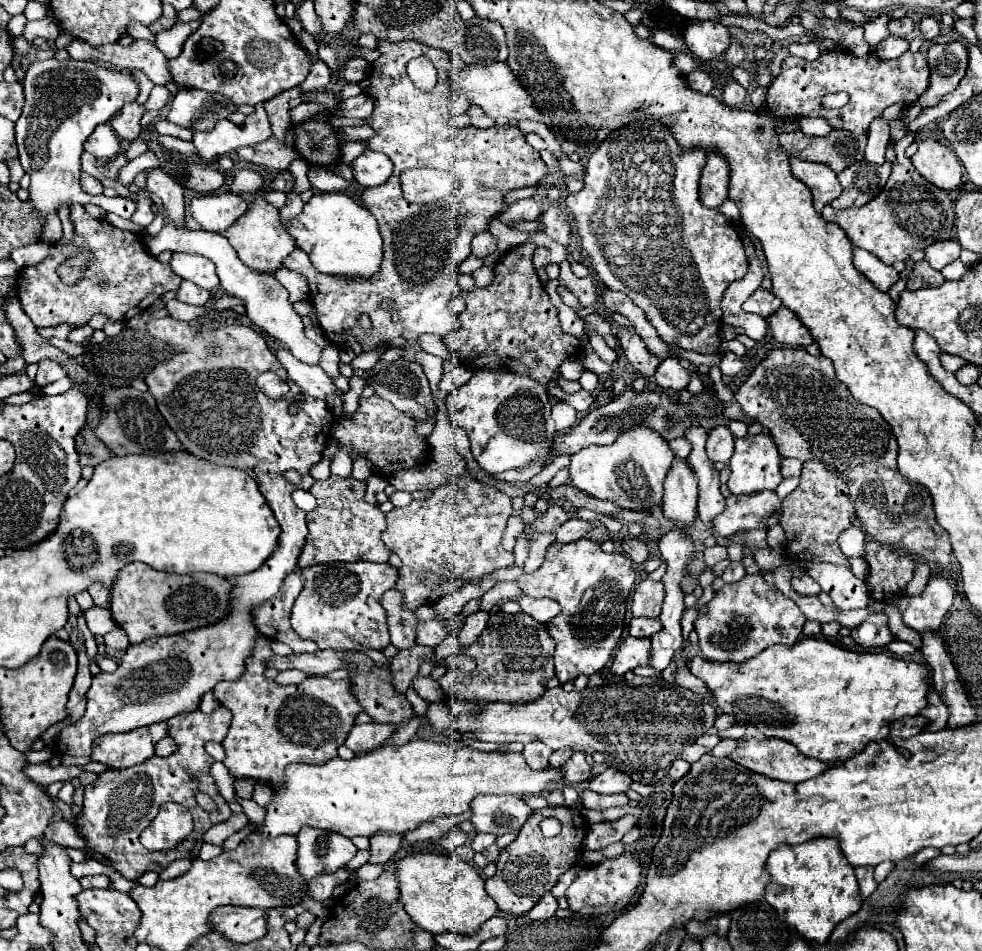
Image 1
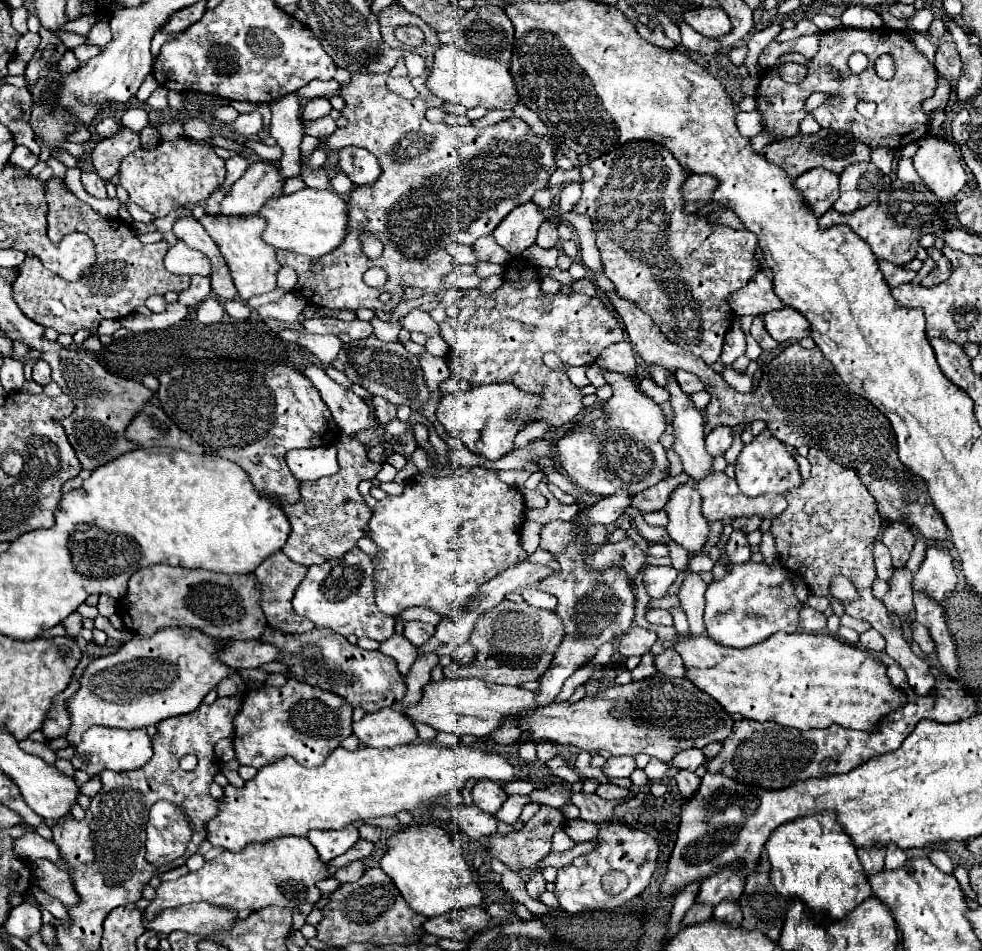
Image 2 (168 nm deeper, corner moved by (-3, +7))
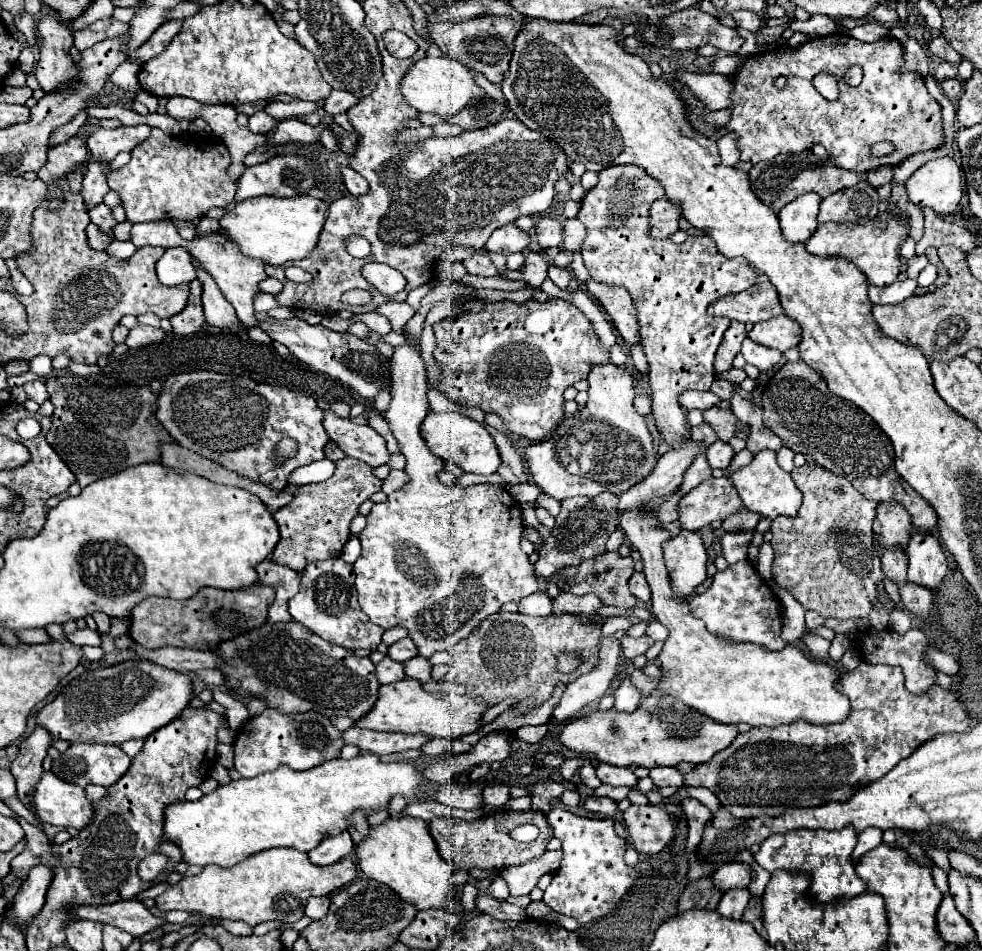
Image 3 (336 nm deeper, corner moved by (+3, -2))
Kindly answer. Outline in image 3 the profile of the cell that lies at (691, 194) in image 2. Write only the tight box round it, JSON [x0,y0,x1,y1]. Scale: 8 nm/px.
[649,197,681,239]

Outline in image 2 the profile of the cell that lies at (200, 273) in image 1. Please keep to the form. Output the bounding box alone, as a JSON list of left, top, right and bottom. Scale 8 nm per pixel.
[165,240,211,276]

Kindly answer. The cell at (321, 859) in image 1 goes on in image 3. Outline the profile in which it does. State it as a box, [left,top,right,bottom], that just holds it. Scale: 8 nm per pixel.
[309,831,353,865]

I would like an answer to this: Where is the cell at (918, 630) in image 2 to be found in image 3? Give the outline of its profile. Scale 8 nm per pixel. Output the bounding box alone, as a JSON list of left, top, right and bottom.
[925,649,959,675]

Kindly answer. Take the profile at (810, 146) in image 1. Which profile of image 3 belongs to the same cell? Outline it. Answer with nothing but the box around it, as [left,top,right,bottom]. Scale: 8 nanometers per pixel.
[749,151,865,213]

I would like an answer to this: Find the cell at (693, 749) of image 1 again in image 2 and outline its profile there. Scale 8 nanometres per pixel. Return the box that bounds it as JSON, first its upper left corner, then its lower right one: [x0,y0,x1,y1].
[675,748,703,770]

